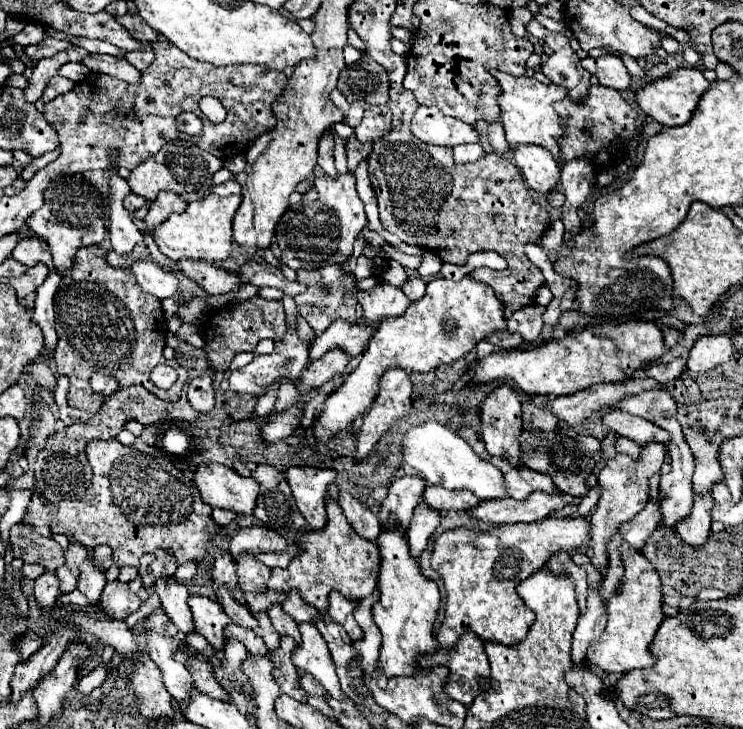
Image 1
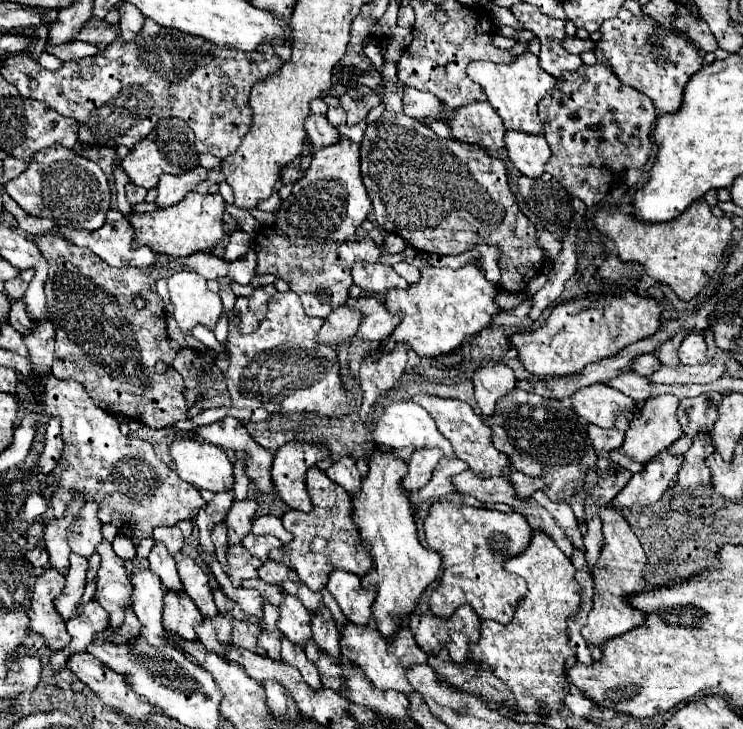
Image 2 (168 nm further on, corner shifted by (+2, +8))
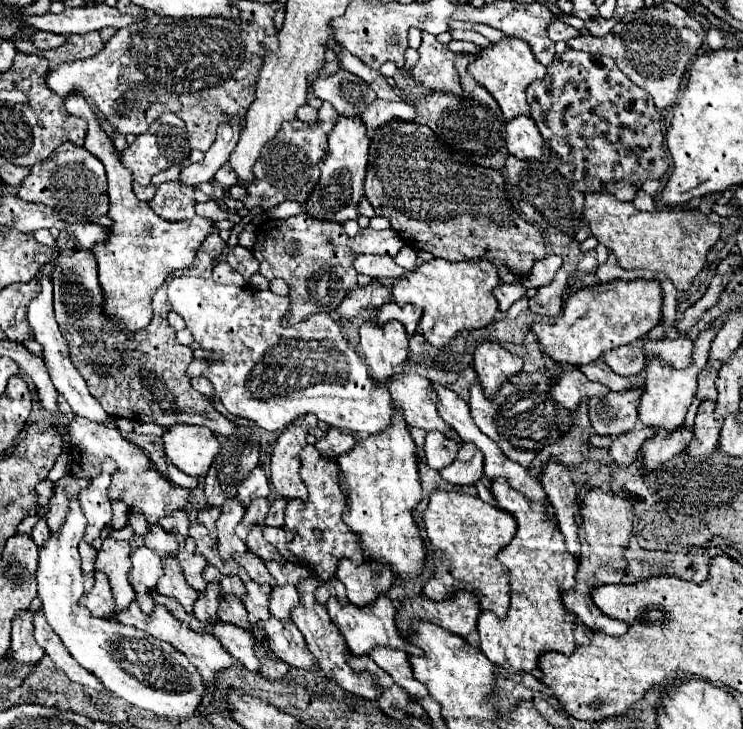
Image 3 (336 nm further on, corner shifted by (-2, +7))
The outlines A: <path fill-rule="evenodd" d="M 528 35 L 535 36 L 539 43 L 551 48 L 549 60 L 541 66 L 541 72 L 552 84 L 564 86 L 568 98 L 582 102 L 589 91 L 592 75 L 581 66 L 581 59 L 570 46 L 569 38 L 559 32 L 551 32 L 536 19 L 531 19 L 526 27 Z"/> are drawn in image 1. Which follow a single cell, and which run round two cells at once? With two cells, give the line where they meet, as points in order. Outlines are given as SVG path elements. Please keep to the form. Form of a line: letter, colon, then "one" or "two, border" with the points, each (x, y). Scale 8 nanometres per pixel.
A: one

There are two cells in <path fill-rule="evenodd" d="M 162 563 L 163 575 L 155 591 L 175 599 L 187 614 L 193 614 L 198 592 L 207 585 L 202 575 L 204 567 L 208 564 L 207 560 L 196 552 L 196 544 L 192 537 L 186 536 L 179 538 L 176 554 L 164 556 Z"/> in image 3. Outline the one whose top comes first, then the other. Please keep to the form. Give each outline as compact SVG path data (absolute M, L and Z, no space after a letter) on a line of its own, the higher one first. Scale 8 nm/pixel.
M191 536L179 538L175 556L187 584L197 592L205 589L207 583L202 574L208 562L203 555L196 552L196 544Z
M175 555L164 556L162 563L163 575L155 591L160 595L175 599L180 606L184 607L187 614L193 614L195 600L198 598L197 590L187 584Z

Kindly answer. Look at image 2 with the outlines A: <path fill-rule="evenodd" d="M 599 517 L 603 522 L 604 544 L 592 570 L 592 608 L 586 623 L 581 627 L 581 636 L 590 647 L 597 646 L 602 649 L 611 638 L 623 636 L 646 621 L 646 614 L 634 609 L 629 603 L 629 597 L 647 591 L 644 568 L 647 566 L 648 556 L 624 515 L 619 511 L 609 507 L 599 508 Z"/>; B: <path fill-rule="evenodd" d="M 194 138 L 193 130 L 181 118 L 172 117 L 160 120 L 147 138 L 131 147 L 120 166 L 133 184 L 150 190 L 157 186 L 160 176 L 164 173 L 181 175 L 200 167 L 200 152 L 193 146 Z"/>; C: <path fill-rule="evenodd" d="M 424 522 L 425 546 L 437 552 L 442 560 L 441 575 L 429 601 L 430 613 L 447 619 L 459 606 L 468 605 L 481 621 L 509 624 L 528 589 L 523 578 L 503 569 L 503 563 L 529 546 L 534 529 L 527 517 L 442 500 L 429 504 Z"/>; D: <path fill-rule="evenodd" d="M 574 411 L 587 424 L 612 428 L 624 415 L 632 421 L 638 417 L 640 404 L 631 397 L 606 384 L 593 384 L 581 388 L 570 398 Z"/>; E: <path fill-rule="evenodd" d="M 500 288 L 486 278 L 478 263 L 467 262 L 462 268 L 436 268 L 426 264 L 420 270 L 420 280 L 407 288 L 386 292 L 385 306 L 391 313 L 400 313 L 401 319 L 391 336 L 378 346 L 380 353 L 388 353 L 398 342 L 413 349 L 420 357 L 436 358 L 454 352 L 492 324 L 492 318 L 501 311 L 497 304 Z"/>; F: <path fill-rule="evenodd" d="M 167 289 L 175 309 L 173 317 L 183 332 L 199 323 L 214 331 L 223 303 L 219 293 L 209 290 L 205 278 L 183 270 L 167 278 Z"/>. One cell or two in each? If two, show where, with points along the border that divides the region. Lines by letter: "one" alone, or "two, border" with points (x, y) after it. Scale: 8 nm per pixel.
A: one
B: one
C: one
D: one
E: one
F: one

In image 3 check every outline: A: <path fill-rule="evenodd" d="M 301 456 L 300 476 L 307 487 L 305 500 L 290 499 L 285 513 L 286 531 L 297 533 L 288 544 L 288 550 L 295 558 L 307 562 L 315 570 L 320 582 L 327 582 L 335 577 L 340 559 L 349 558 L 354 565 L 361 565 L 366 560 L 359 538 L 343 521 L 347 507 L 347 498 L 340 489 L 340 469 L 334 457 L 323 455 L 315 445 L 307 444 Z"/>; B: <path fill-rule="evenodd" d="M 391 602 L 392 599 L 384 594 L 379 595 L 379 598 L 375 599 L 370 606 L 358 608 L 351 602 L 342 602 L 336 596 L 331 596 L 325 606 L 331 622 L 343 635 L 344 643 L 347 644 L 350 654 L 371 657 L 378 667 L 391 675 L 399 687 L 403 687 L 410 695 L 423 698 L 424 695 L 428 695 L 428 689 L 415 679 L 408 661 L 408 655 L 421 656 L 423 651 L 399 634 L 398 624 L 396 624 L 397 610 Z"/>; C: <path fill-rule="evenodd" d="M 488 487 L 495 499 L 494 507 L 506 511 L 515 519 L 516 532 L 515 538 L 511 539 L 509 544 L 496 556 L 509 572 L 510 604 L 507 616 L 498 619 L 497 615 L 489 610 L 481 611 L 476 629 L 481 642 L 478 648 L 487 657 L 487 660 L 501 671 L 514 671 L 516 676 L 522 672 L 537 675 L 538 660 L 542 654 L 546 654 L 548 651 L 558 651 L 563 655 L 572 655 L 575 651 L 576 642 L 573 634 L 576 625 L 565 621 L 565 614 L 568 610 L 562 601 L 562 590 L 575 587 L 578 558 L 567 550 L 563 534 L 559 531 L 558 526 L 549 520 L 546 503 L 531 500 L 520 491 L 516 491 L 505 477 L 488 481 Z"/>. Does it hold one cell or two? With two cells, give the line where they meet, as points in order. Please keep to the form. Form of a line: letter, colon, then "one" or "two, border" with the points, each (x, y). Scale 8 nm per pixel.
A: one
B: two, border (408, 654), (404, 650), (391, 646), (376, 646), (369, 652), (369, 655)
C: one

